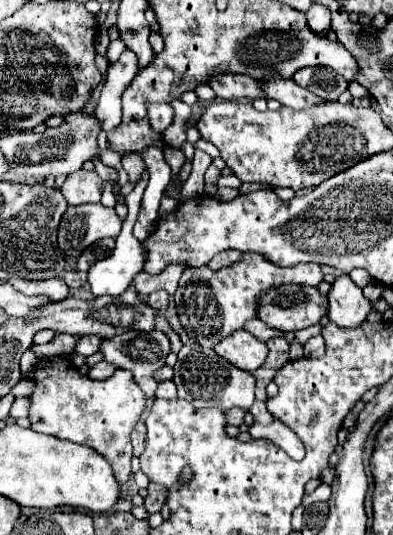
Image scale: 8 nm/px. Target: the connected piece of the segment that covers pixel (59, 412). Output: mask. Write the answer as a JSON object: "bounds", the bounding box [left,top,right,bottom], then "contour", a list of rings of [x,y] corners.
{"bounds":[29,357,145,485],"contour":[[[49,357],[37,363],[29,379],[37,383],[31,395],[31,429],[95,449],[111,463],[117,483],[123,485],[131,475],[133,459],[129,435],[145,409],[145,395],[133,381],[133,375],[117,369],[109,379],[91,381],[87,375],[79,375],[71,361]]]}

